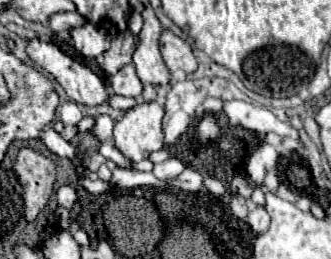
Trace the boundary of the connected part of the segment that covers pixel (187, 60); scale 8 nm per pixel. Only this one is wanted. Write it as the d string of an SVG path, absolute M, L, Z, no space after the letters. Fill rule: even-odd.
M163 30L159 42L161 42L163 60L165 60L167 68L169 68L169 72L183 70L185 74L191 74L191 72L197 70L197 60L193 56L193 50L191 50L187 40L175 36L169 30Z

